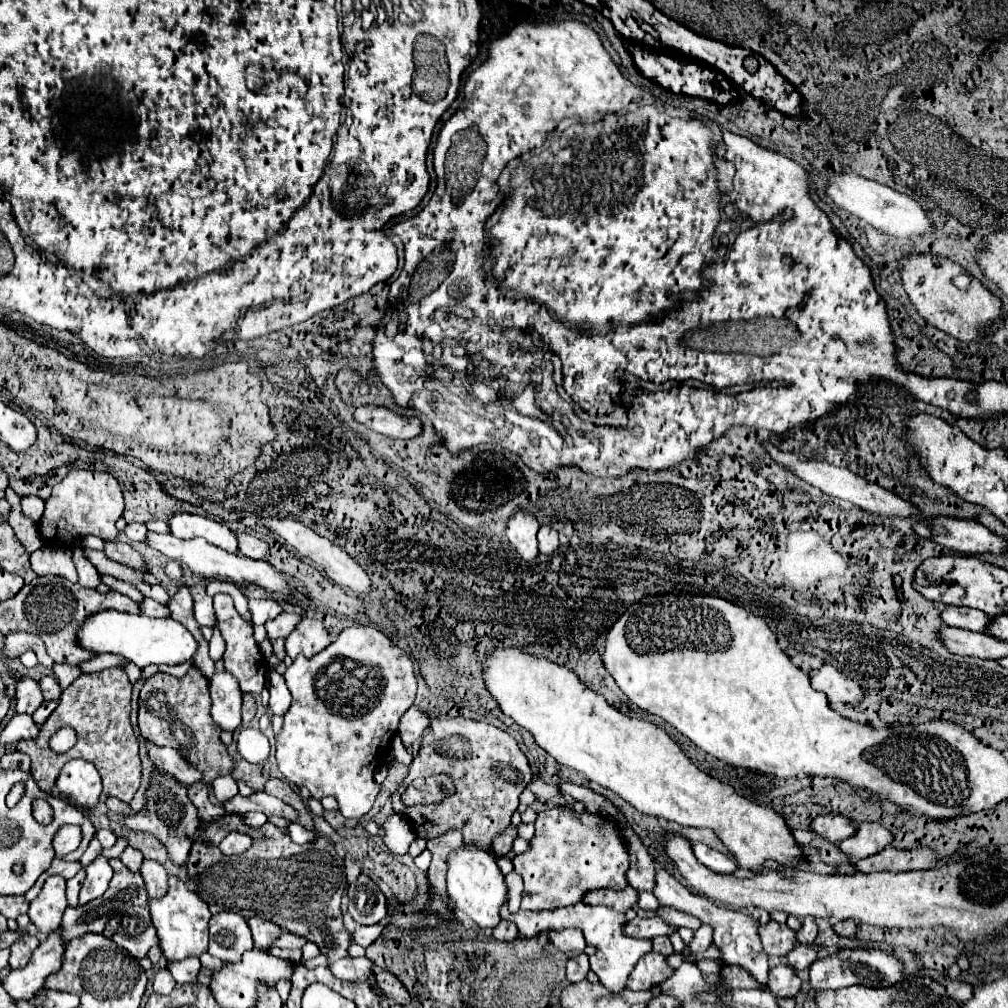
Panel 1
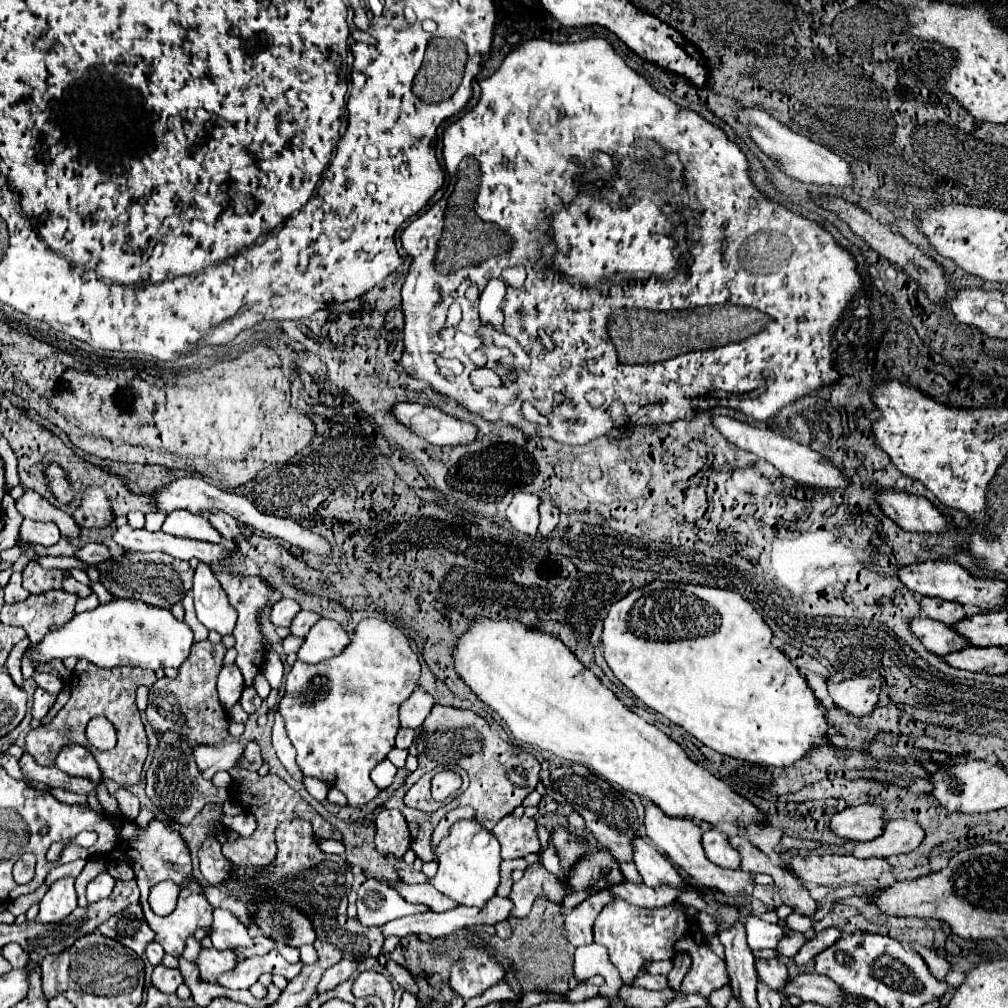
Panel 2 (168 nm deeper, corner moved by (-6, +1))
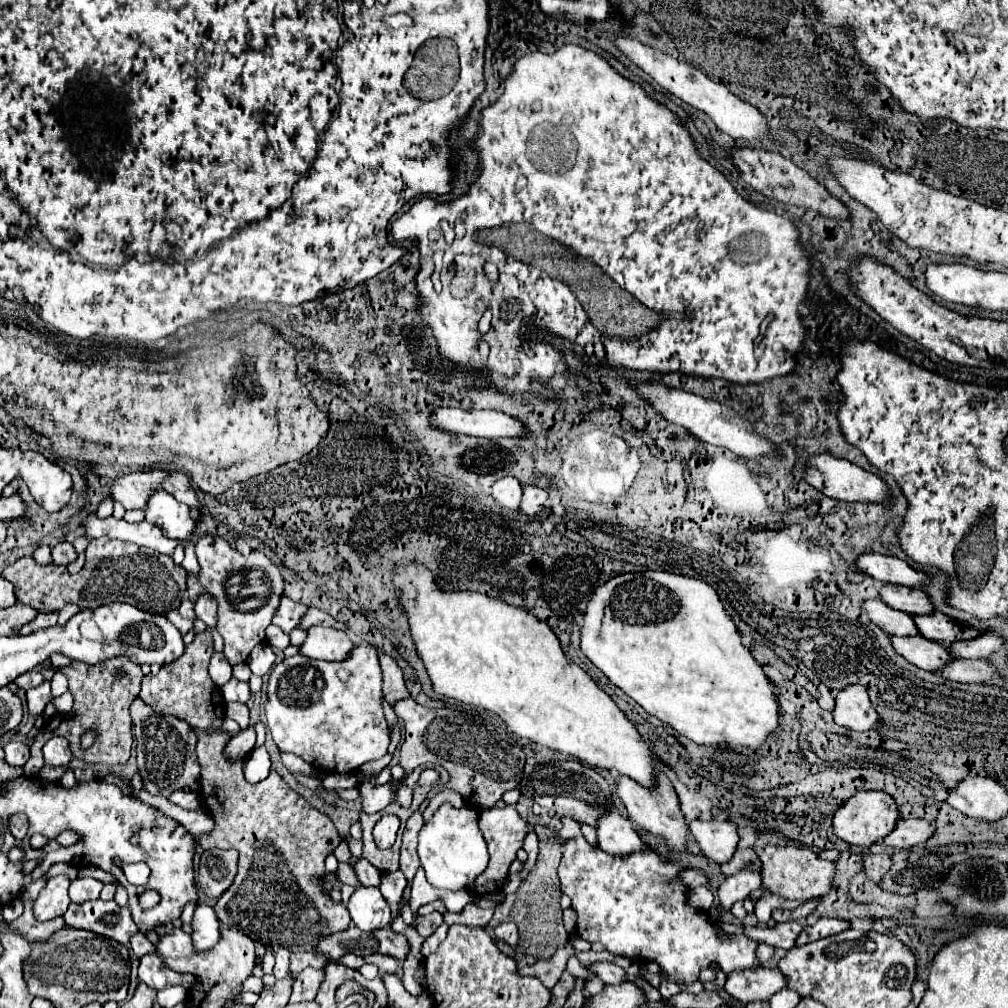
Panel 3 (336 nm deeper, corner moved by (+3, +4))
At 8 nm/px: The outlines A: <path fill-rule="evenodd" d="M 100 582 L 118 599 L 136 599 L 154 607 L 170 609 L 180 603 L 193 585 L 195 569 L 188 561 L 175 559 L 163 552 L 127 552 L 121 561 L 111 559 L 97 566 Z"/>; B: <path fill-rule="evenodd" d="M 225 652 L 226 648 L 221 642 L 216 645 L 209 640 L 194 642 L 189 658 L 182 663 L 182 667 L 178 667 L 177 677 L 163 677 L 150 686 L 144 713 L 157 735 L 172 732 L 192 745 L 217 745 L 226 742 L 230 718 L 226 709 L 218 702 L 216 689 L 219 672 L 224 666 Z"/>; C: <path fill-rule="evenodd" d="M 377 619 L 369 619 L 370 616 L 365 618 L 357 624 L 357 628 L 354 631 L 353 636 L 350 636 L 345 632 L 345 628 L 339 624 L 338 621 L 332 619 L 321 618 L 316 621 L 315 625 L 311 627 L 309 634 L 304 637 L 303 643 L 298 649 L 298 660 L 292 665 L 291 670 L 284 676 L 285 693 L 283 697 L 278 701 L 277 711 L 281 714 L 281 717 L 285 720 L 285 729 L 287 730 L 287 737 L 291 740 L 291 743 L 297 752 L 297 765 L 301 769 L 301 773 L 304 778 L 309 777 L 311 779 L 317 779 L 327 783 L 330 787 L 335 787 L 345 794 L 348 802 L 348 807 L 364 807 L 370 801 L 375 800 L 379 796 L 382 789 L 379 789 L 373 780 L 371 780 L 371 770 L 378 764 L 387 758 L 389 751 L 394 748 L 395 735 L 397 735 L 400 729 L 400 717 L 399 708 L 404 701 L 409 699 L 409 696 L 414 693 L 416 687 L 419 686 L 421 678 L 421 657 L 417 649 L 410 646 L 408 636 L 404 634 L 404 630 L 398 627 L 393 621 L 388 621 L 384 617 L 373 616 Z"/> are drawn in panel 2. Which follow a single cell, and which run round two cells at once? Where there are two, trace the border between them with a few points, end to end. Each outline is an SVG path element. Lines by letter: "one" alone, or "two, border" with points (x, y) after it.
A: one
B: one
C: two, border (351, 636), (350, 641), (333, 656), (313, 663), (298, 660)

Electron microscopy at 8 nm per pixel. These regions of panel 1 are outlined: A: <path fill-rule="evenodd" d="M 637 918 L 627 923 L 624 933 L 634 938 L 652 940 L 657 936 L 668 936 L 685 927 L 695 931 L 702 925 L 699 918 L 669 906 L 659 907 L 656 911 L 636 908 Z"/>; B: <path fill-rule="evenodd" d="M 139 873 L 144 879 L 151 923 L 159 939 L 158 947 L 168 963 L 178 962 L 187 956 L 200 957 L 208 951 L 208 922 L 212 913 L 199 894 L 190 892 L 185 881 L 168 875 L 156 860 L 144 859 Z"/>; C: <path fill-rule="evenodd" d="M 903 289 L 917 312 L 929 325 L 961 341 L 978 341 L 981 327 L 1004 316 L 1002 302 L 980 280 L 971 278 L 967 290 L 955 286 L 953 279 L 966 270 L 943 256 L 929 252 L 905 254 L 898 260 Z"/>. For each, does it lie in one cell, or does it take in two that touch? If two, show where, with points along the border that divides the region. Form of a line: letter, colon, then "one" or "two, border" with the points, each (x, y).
A: two, border (637, 918), (642, 916), (660, 916), (678, 928)
B: two, border (168, 875), (166, 892), (158, 898), (148, 898)
C: one

